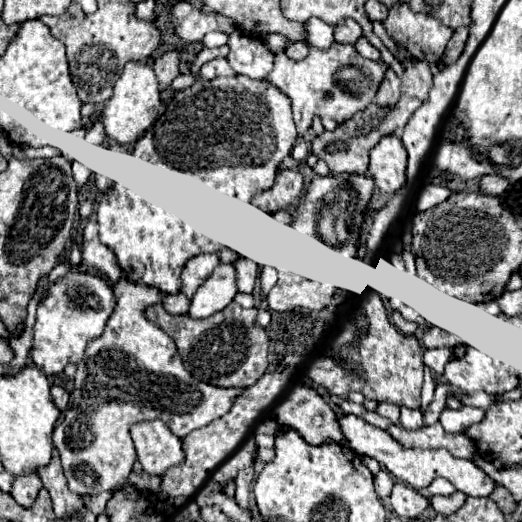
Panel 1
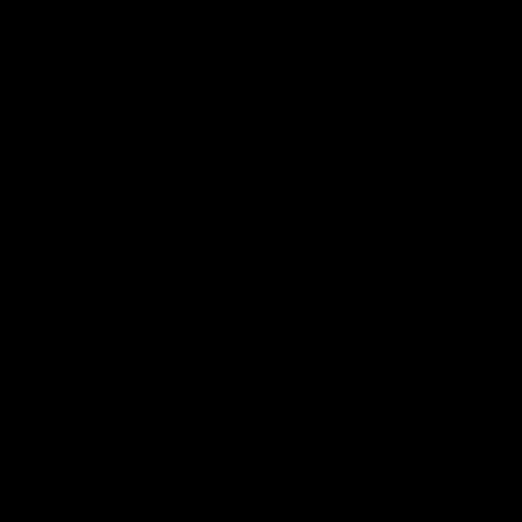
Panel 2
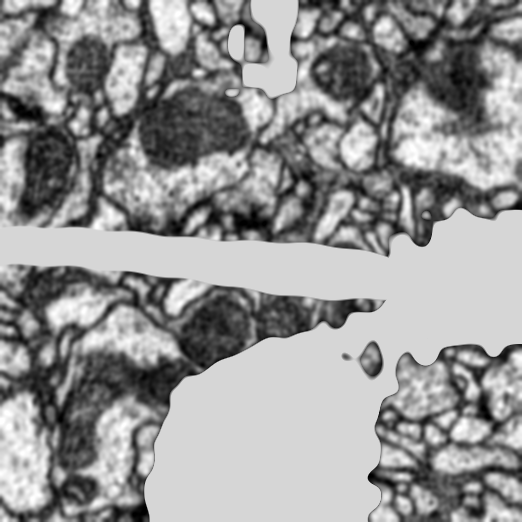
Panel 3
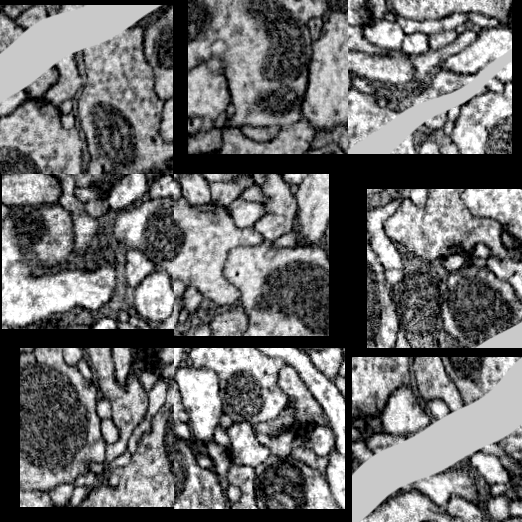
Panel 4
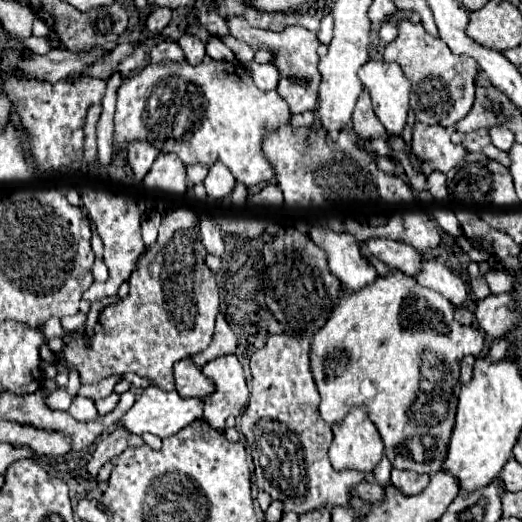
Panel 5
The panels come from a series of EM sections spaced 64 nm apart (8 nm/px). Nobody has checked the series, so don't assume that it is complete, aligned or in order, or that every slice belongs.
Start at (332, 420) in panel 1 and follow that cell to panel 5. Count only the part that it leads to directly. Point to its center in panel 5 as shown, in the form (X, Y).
(189, 382)

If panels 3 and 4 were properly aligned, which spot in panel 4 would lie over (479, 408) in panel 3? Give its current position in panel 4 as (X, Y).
(370, 13)

